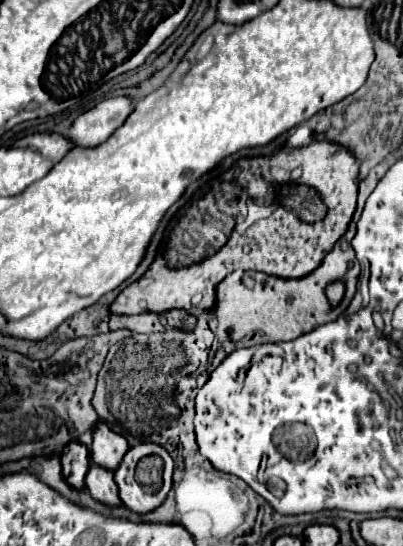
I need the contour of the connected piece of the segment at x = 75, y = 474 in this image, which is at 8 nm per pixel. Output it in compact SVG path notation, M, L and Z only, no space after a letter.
M69 442L61 452L63 476L73 488L85 486L85 474L89 470L89 448L81 442Z

